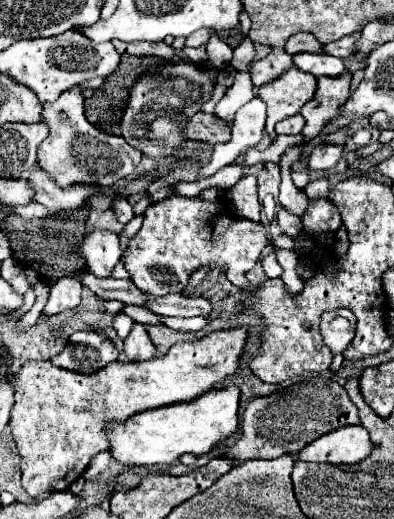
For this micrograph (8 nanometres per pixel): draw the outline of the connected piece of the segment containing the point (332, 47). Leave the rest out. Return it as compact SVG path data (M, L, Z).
M359 32L349 34L349 36L345 36L337 42L325 44L325 54L333 54L333 56L339 56L339 58L349 58L357 50L357 42L359 42Z

